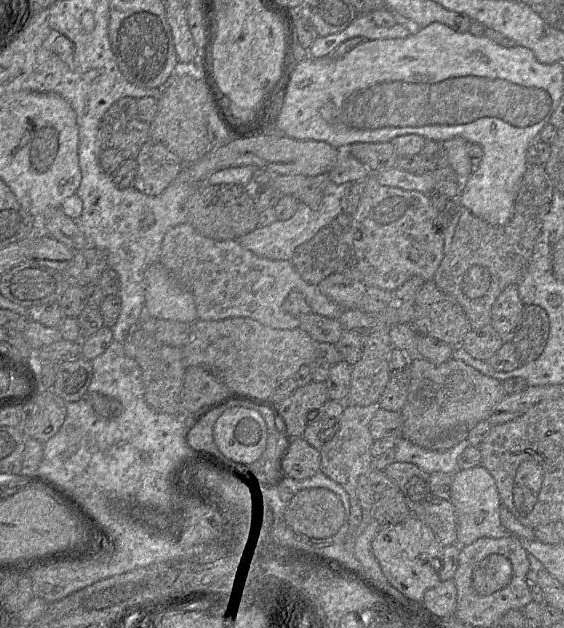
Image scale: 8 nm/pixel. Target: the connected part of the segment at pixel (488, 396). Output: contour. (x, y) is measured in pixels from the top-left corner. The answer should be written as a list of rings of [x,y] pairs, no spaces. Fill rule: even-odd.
[[[413,356],[409,374],[407,399],[400,411],[403,417],[402,438],[430,451],[447,451],[466,440],[471,429],[480,421],[487,420],[506,396],[502,381],[481,373],[461,360],[450,359],[442,364],[435,364],[422,357]]]

